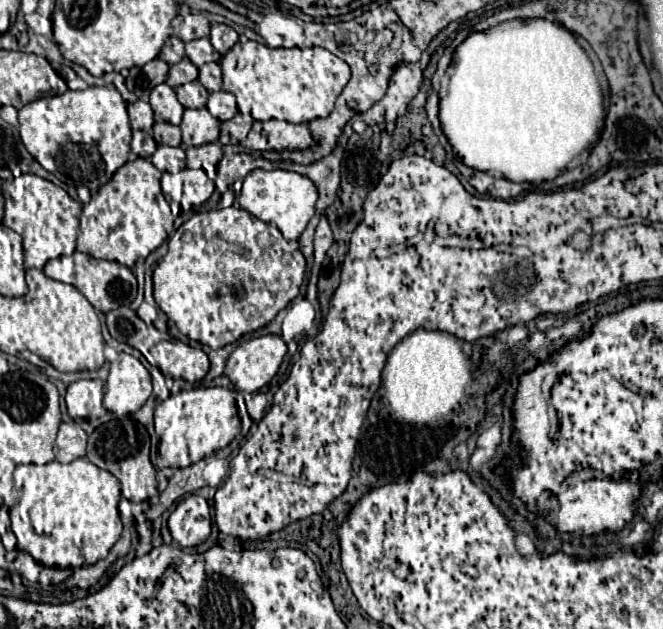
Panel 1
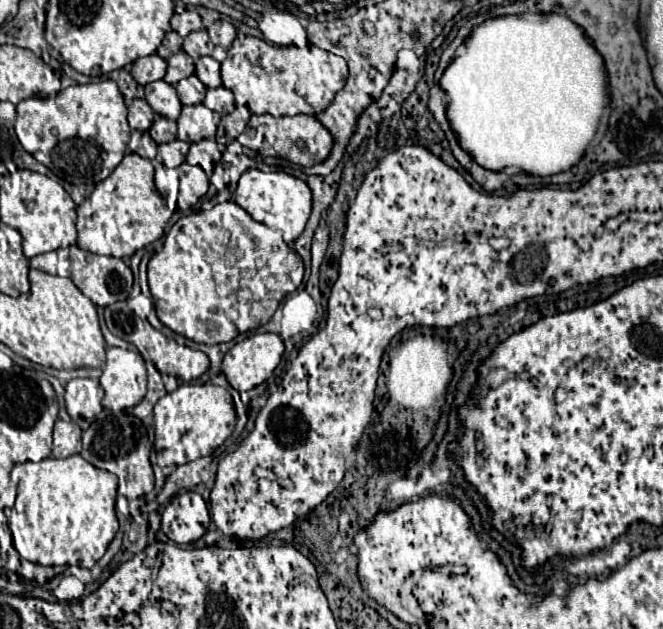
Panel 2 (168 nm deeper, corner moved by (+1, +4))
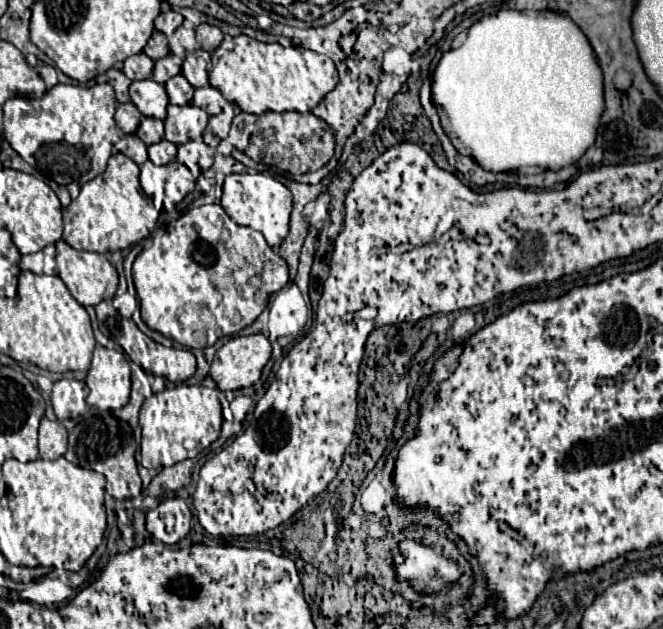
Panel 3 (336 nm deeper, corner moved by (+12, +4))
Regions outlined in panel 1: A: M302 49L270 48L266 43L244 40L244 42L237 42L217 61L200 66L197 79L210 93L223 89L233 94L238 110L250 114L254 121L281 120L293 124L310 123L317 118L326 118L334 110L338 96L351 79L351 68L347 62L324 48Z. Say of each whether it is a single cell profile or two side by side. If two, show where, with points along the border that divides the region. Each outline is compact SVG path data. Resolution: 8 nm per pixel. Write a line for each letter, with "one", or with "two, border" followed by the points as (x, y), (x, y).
A: two, border (218, 59), (221, 74), (223, 88)

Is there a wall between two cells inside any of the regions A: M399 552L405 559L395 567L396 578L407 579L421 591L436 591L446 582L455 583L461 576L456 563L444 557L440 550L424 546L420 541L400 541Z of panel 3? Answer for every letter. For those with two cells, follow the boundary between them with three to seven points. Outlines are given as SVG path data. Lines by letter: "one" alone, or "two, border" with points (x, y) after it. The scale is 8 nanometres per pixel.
A: one

